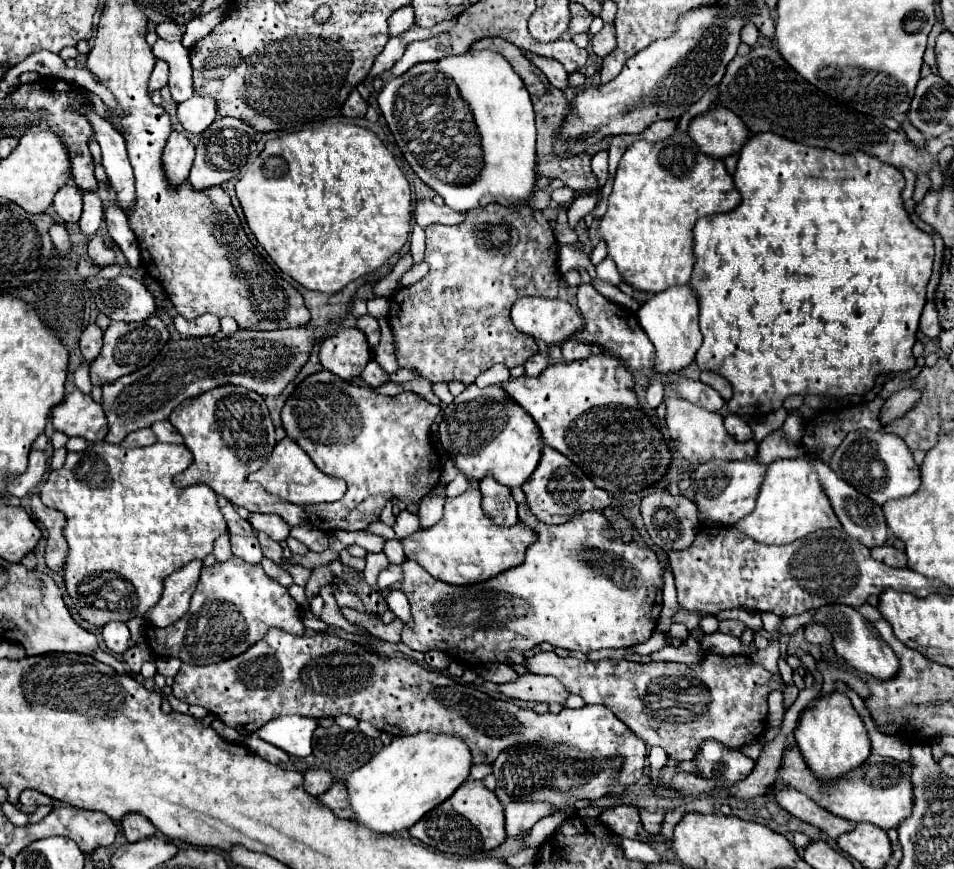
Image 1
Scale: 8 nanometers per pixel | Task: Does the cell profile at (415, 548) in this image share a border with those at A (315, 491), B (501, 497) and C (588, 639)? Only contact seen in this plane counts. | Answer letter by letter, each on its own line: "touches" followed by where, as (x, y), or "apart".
A: apart
B: touches (489, 516)
C: touches (480, 580)

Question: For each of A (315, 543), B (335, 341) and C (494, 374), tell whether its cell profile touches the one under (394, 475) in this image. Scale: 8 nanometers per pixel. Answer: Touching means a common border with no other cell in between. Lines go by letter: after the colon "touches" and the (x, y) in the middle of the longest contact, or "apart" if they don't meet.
A: touches (319, 528)
B: touches (335, 375)
C: apart

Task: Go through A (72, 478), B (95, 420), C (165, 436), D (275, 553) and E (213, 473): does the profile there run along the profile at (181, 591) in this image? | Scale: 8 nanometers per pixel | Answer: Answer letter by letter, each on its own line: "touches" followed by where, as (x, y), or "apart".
A: touches (163, 583)
B: apart
C: apart
D: apart
E: apart

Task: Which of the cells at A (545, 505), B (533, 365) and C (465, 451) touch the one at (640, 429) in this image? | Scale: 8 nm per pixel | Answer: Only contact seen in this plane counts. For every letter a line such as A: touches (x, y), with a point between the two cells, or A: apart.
A: touches (579, 468)
B: touches (539, 373)
C: touches (524, 411)

